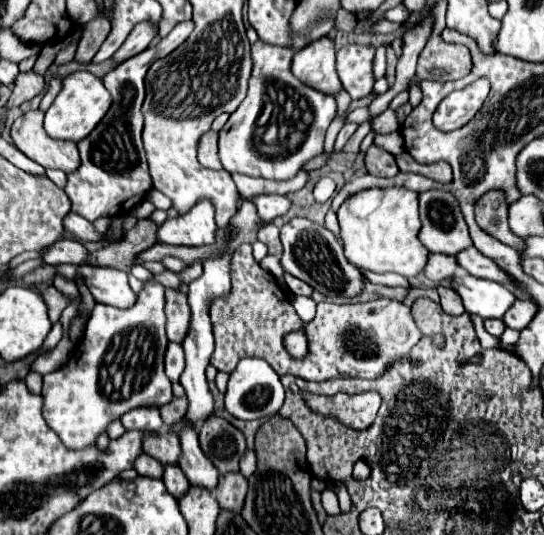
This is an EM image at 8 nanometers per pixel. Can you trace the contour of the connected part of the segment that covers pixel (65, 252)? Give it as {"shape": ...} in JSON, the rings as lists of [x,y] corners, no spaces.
{"shape":[[[60,238],[58,242],[44,246],[40,252],[46,264],[82,264],[88,256],[84,244],[68,238]]]}

